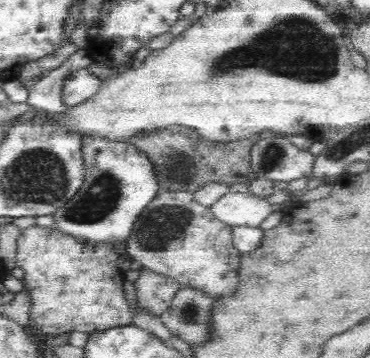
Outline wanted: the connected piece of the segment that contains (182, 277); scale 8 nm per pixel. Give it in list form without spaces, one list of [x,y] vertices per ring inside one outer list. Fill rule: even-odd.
[[[159,189],[134,222],[127,253],[145,269],[176,279],[182,287],[196,287],[212,298],[229,294],[237,282],[240,254],[234,248],[231,227],[219,221],[193,199],[192,193]]]

